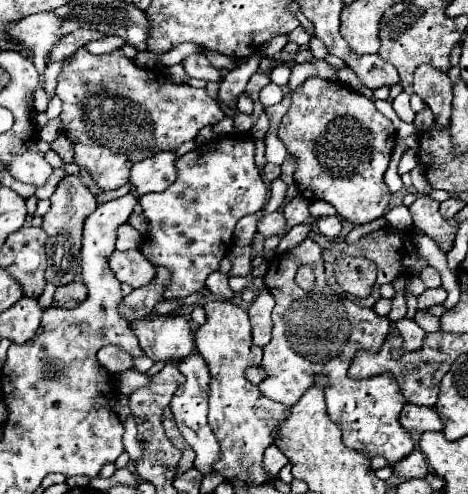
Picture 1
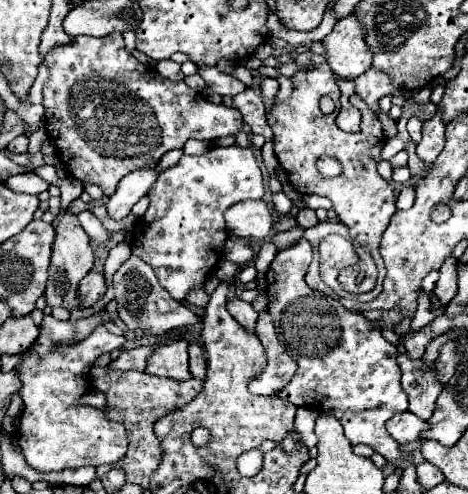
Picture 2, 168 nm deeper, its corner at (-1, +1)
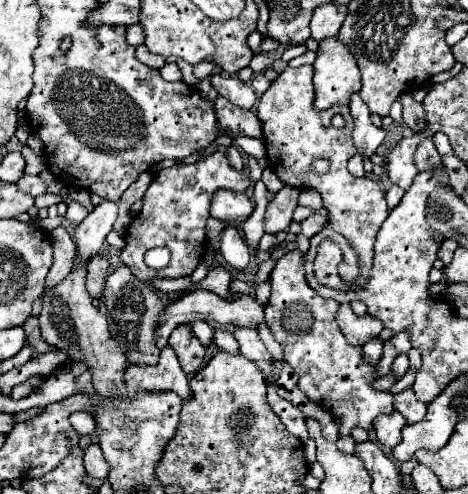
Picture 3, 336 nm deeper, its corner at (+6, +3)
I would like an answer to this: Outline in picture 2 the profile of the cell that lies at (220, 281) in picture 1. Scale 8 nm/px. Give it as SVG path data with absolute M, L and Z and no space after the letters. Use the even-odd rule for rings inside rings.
M235 298L233 302L227 304L227 310L229 314L239 322L243 324L243 328L251 334L255 334L255 324L257 324L257 312L253 310L253 306L249 302L243 302L239 298Z

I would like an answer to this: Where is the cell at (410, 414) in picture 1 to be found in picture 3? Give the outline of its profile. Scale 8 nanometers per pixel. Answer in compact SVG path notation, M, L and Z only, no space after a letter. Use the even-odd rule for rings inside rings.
M396 410L392 414L388 414L388 416L376 418L376 422L374 422L374 430L376 430L378 440L384 446L390 446L390 448L394 448L400 442L400 438L402 438L400 432L402 432L404 426L406 426L406 422L404 422L402 414L396 412Z

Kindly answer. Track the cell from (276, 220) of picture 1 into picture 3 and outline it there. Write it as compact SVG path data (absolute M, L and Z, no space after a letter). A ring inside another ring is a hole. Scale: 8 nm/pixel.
M218 190L212 198L212 206L210 206L210 214L228 224L234 222L236 226L244 224L248 220L248 216L254 210L254 202L240 192L230 192L230 190Z

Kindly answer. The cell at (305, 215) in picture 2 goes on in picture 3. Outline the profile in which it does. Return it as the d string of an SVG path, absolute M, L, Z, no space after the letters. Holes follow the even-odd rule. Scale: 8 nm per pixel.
M312 214L312 216L308 216L306 220L302 220L300 222L300 228L302 228L302 234L306 236L306 238L312 238L316 232L320 232L322 230L322 226L328 222L328 218L326 216L322 216L322 214Z

